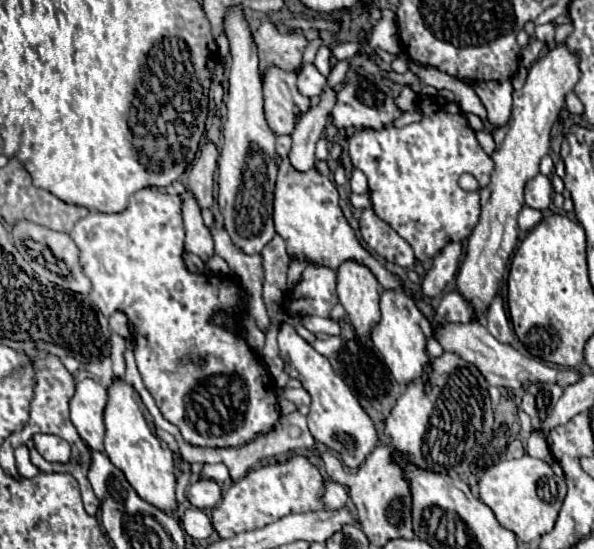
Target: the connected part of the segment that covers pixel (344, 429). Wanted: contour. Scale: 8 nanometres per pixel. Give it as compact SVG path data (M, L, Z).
M284 324L278 332L278 348L280 356L284 358L284 370L290 378L300 380L302 388L310 392L312 404L308 414L308 428L320 444L324 444L328 450L332 450L336 456L340 456L342 464L350 470L356 470L364 464L368 454L380 444L376 426L372 418L366 414L366 410L360 406L358 398L352 394L352 390L346 386L346 382L332 370L326 356L316 352L304 338L296 334L296 330L290 324Z

